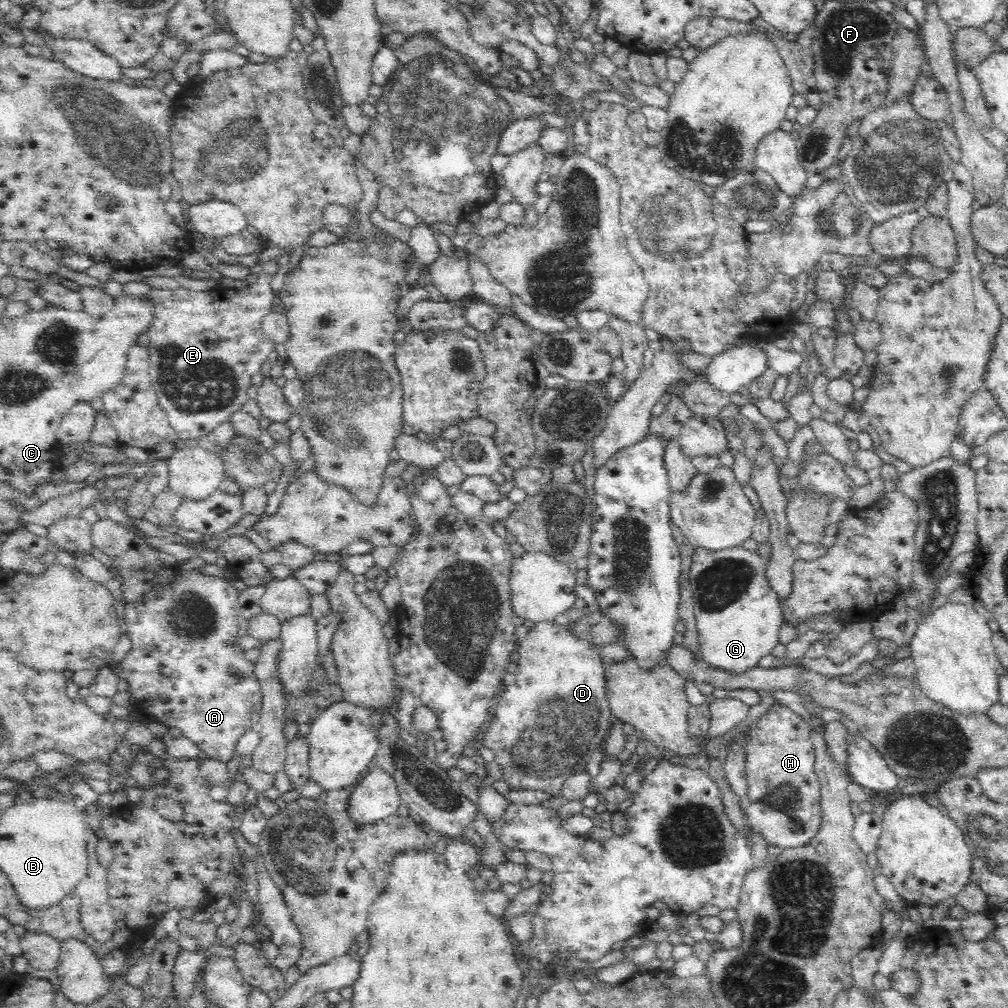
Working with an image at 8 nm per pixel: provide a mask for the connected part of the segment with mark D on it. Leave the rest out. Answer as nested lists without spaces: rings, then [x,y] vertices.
[[[553,620],[535,623],[517,644],[516,651],[519,654],[516,682],[498,694],[492,720],[477,740],[493,750],[495,762],[503,772],[502,780],[511,790],[543,790],[558,796],[567,776],[587,772],[592,752],[613,727],[615,718],[606,692],[606,667],[598,646],[575,634],[568,625]]]

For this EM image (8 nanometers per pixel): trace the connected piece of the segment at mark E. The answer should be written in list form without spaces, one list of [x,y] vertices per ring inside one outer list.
[[[257,270],[257,280],[258,282],[250,285],[246,290],[236,290],[236,289],[214,289],[209,291],[194,291],[183,287],[176,289],[153,289],[146,294],[141,293],[140,298],[142,300],[152,300],[154,305],[154,320],[152,326],[147,330],[147,335],[149,338],[149,375],[151,378],[151,383],[153,384],[153,389],[156,392],[157,400],[160,401],[162,409],[168,414],[168,419],[170,420],[170,425],[176,431],[179,440],[188,440],[192,446],[198,445],[198,440],[208,436],[210,432],[214,432],[220,424],[227,422],[231,417],[247,404],[248,389],[251,387],[252,376],[258,373],[261,365],[264,363],[268,354],[274,349],[274,341],[266,335],[262,330],[262,321],[264,316],[266,316],[276,302],[276,297],[274,295],[274,290],[270,287],[271,276],[266,274],[264,271]]]

